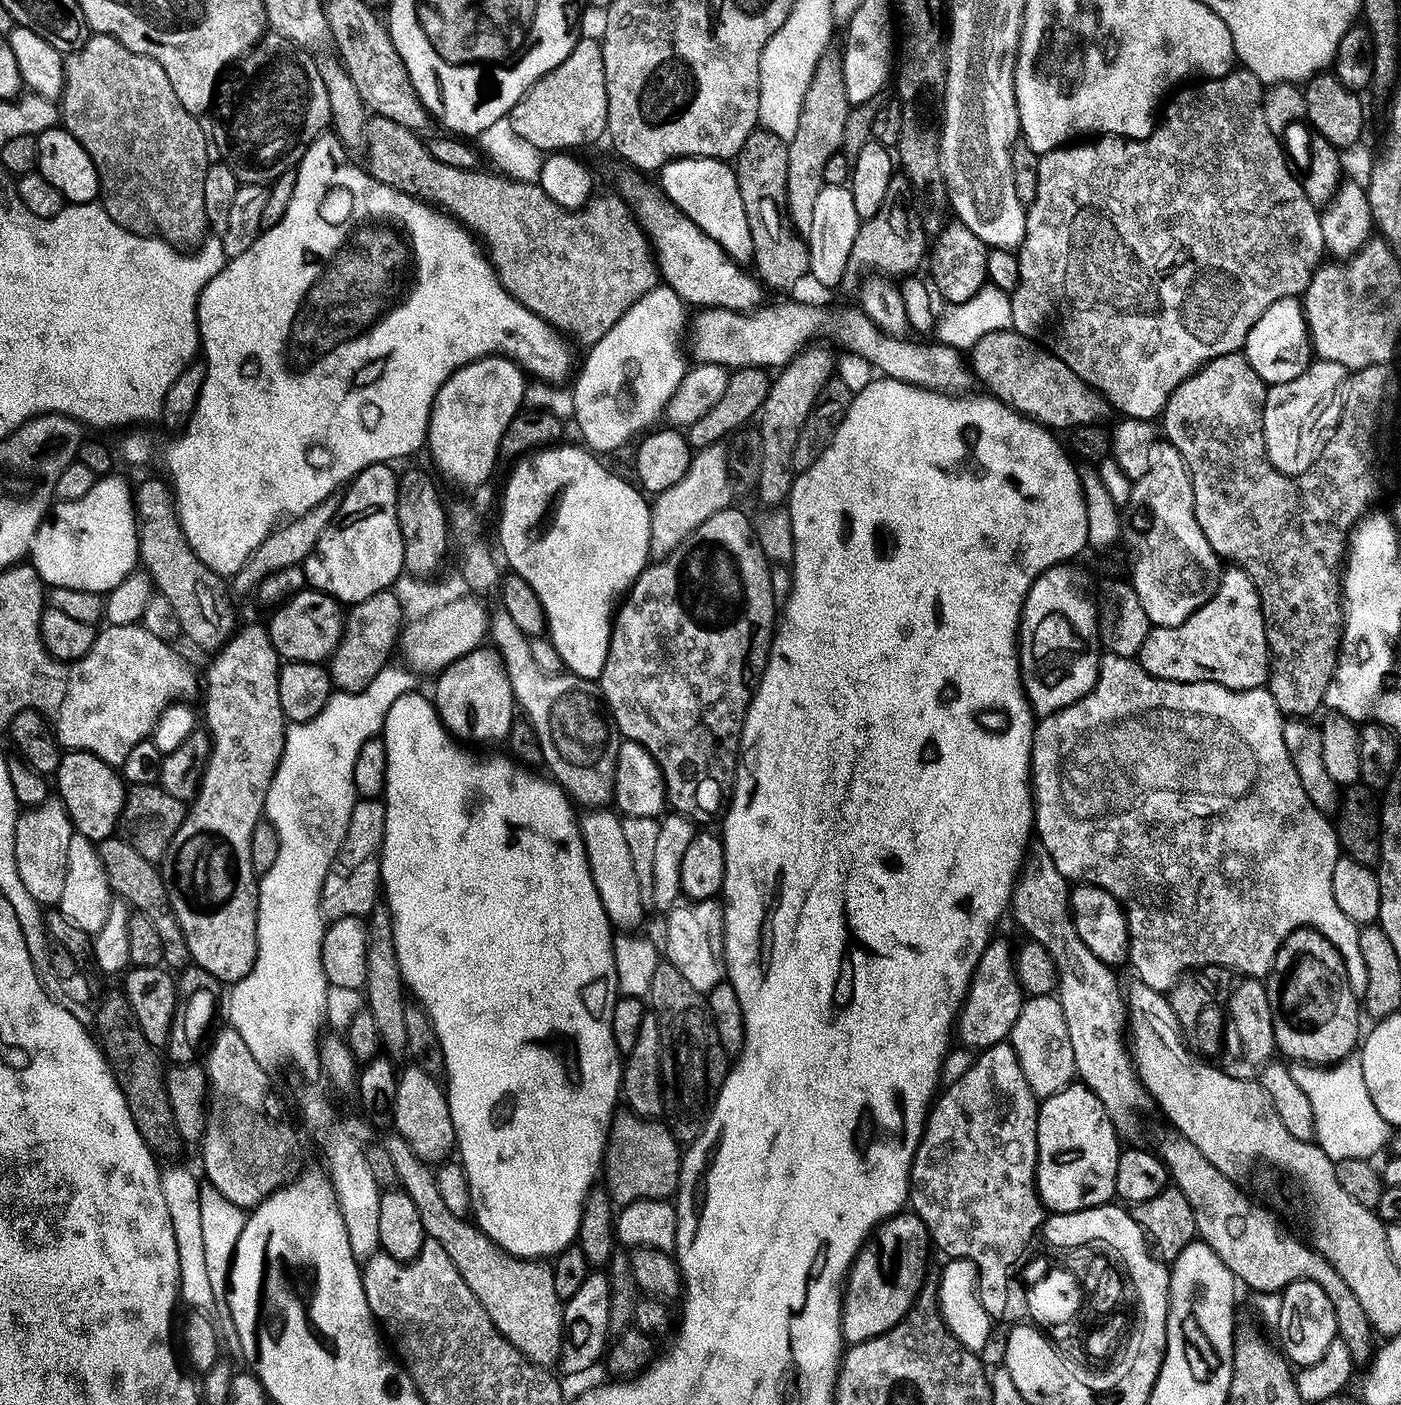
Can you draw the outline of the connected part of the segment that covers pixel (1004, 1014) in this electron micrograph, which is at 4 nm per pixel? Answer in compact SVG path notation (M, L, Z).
M999 938L989 940L982 958L978 958L978 966L968 983L968 993L964 996L954 1025L959 1043L973 1050L1005 1043L1011 1037L1014 1022L1018 1022L1025 999L1026 994L1020 989L1016 977L1013 949L1008 949L1007 942Z

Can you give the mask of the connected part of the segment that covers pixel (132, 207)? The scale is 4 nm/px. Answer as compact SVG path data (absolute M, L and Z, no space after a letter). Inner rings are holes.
M89 35L82 50L64 56L64 94L58 101L58 116L62 127L74 134L82 142L82 150L90 154L90 162L98 170L98 200L119 226L134 235L156 237L184 250L199 245L209 235L202 186L206 186L210 161L203 123L178 102L178 94L174 94L161 64L122 46L112 36Z

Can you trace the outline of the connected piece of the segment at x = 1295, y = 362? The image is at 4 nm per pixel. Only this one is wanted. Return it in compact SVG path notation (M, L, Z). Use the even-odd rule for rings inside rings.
M1287 296L1274 302L1274 306L1270 306L1266 310L1266 314L1262 314L1262 318L1258 318L1258 322L1254 322L1250 334L1246 334L1246 342L1242 351L1250 362L1250 366L1254 366L1254 374L1258 374L1258 378L1262 378L1264 383L1269 386L1291 382L1293 378L1298 378L1298 374L1307 370L1308 365L1314 360L1314 353L1308 338L1308 323L1304 321L1304 309L1301 301L1295 296Z

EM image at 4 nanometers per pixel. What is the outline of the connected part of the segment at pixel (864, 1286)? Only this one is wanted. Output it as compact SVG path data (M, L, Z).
M901 1210L876 1227L874 1241L865 1243L842 1289L840 1328L849 1345L861 1344L878 1334L886 1334L912 1308L920 1293L926 1263L920 1257L920 1236L928 1236L922 1218L911 1210Z

